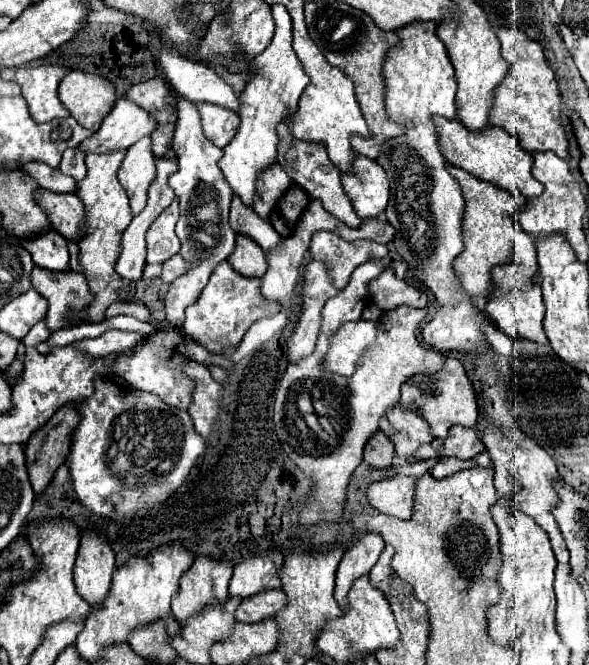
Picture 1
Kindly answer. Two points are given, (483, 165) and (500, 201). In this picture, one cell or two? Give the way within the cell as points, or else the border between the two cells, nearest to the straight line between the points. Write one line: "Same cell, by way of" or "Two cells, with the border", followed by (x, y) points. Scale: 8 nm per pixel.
Two cells, with the border (465, 171), (472, 174), (473, 178), (492, 183), (499, 190), (509, 191), (509, 194), (519, 194)

